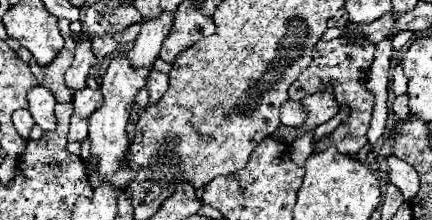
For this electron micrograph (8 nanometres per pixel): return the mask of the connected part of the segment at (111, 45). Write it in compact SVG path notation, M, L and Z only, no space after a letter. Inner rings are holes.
M113 36L93 38L93 52L95 52L95 56L111 56L117 50L119 50L119 42Z

